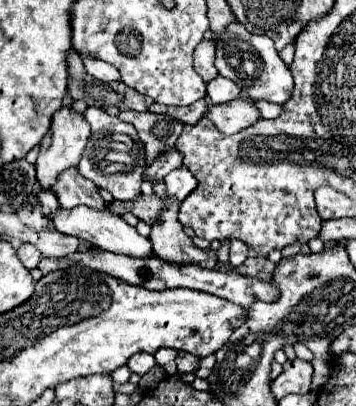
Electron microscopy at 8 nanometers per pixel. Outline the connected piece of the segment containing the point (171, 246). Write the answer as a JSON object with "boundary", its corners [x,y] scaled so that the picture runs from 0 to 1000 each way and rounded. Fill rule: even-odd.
{"boundary":[[[433,448],[427,463],[433,463],[433,478],[455,493],[455,527],[427,552],[427,571],[421,571],[433,621],[455,640],[472,640],[489,650],[556,650],[567,660],[607,660],[612,640],[601,635],[579,645],[551,640],[551,621],[573,621],[573,616],[556,616],[539,586],[517,576],[511,552],[500,547],[506,498],[472,493],[461,473],[461,448]]]}

